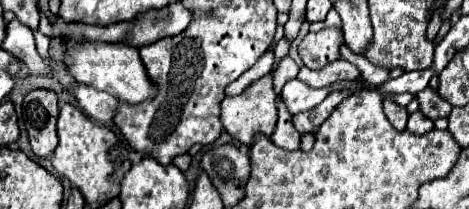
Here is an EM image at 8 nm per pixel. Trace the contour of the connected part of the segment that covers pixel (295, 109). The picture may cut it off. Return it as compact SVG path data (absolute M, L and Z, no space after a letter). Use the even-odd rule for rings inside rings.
M292 79L284 85L282 89L282 101L286 103L288 111L292 115L296 113L302 113L302 111L308 111L308 109L314 109L318 103L322 103L326 99L328 93L332 91L338 91L338 89L344 89L344 87L350 87L354 83L350 81L340 81L340 83L334 83L330 87L324 87L324 89L314 89L310 85L306 85L304 81L300 79Z

